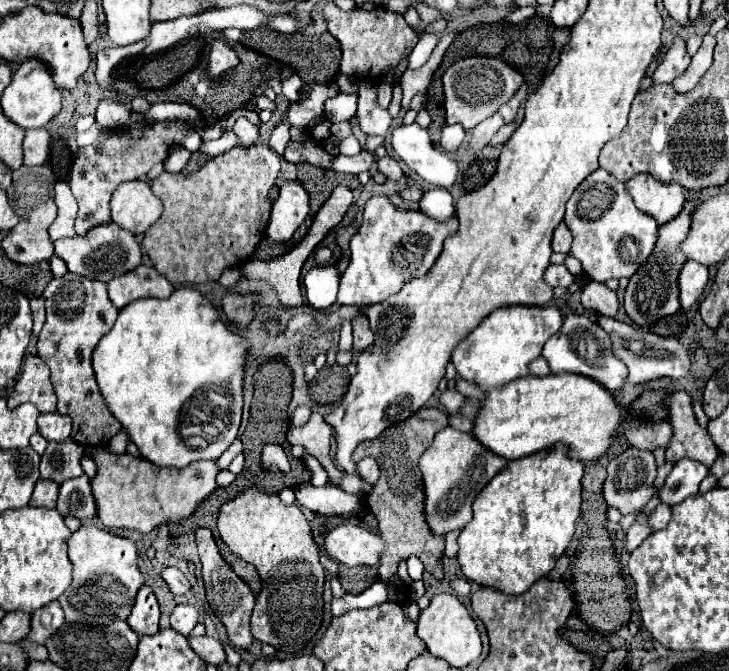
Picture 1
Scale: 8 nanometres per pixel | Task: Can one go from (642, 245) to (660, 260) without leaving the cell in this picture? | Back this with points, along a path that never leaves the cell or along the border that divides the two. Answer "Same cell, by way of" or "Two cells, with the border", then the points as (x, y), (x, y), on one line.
Two cells, with the border (629, 279), (634, 276), (638, 268), (641, 268), (648, 261), (651, 253), (654, 253), (654, 248), (658, 241), (659, 226)

